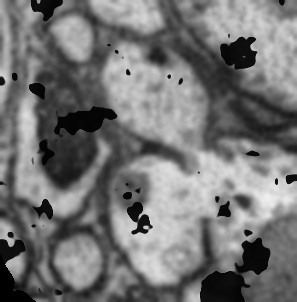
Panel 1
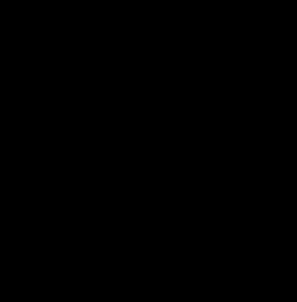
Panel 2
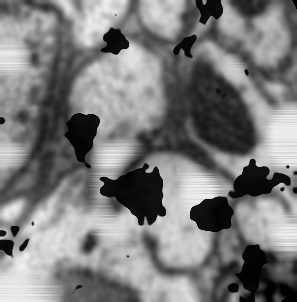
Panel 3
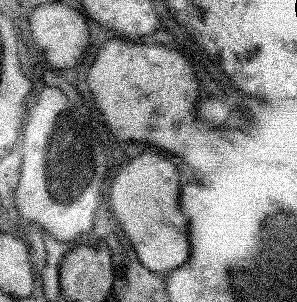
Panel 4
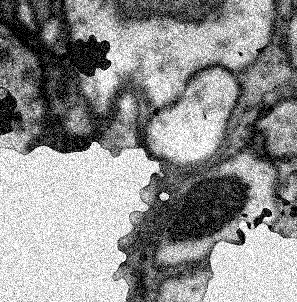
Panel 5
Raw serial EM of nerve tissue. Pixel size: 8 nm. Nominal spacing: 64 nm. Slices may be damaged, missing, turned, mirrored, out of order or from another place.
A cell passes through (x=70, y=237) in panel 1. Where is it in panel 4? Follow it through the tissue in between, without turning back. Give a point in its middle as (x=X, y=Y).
(x=86, y=273)

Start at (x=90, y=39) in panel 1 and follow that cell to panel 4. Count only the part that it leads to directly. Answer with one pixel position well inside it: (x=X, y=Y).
(x=61, y=33)

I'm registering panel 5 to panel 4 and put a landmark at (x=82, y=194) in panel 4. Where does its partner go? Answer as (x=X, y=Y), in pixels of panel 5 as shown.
(x=221, y=182)

